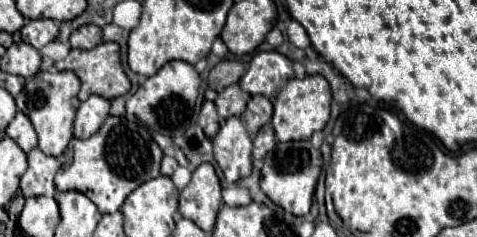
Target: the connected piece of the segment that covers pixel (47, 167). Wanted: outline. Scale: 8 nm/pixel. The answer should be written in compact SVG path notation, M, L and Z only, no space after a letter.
M33 149L27 155L29 169L21 177L21 193L23 197L33 197L33 195L45 195L45 197L55 197L57 187L53 183L57 171L65 163L65 157L49 157L41 153L39 149Z

